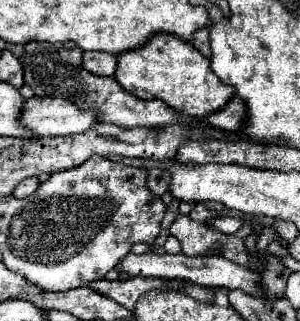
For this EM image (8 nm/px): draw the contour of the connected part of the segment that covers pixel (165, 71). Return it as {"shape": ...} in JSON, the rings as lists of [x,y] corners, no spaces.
{"shape":[[[162,32],[150,36],[146,44],[120,54],[114,78],[126,92],[132,92],[142,100],[164,100],[168,106],[194,118],[204,118],[206,114],[220,110],[234,96],[234,90],[222,84],[222,80],[210,70],[210,60],[206,56],[202,56],[190,42]]]}

